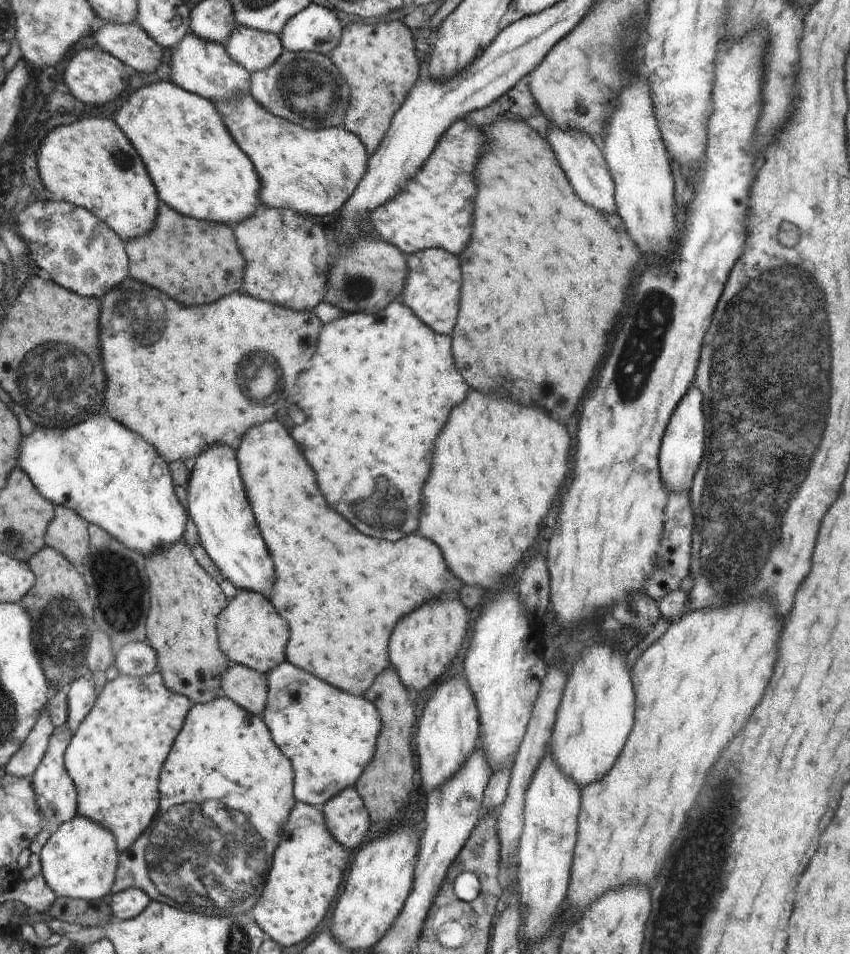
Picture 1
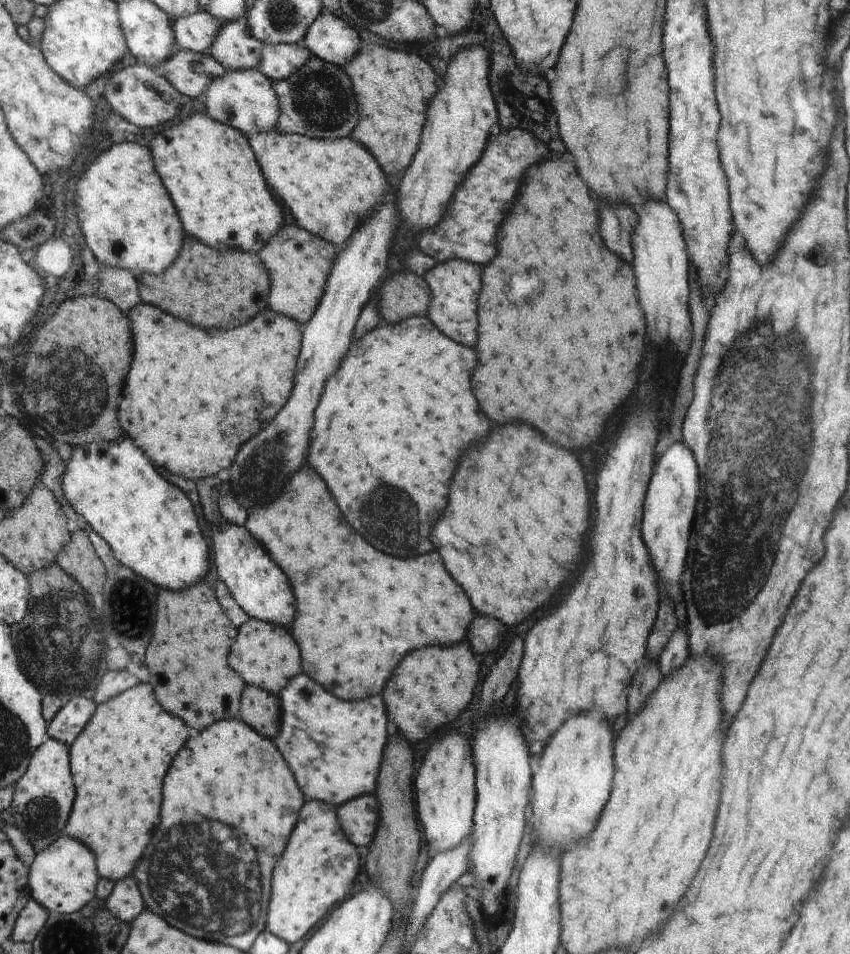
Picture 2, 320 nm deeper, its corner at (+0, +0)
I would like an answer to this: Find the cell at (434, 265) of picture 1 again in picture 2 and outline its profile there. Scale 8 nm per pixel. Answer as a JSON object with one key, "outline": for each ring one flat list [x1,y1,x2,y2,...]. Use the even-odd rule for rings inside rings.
{"outline":[[464,259,438,262,437,265,424,274,423,278,432,288,432,302,428,312,429,319,453,340,462,342,464,346,476,346,476,328,478,328,478,292,480,292,480,276,482,266,472,264]]}

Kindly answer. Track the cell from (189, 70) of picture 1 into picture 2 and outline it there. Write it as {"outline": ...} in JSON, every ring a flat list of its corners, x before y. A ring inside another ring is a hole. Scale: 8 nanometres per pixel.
{"outline":[[258,69,228,70,221,77,212,80,202,98,208,115,218,122,237,128,245,135,275,129,281,114,274,81]]}

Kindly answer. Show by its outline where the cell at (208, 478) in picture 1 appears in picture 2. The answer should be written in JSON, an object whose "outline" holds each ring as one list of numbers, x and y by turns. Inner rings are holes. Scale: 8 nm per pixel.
{"outline":[[224,520,213,527,216,572,230,589,234,600,249,617,278,623,289,629,296,616,296,600,288,578,276,561,245,526,239,527]]}

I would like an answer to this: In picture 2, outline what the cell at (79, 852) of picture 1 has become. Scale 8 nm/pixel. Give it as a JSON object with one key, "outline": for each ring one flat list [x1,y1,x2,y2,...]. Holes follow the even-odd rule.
{"outline":[[66,834,53,839,52,844,36,853,30,865,29,885,32,900,49,913,67,915,80,911,80,908,84,908,94,898,99,880,97,859,93,851,85,843]]}

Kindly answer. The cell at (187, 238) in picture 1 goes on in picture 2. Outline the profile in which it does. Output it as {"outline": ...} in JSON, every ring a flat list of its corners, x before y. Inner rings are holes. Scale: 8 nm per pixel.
{"outline":[[186,238,186,246,181,248,182,258,178,256,164,273,145,272,136,276,142,302,161,307,168,314,203,328,220,324,226,328,240,326,268,308,272,281,257,253,242,249,218,250,194,238]]}

